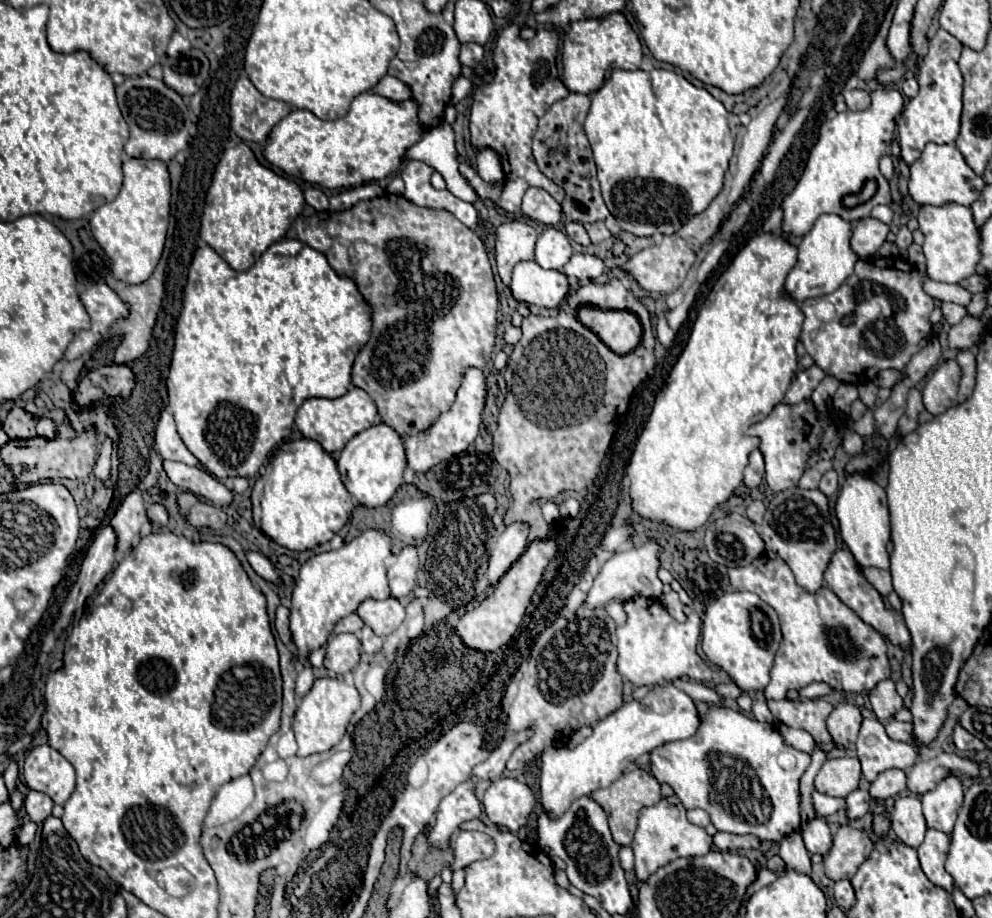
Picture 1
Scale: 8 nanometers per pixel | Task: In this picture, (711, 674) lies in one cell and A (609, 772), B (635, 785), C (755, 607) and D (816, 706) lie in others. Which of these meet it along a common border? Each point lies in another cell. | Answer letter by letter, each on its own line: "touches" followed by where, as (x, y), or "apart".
A: touches (661, 685)
B: apart
C: touches (714, 664)
D: apart

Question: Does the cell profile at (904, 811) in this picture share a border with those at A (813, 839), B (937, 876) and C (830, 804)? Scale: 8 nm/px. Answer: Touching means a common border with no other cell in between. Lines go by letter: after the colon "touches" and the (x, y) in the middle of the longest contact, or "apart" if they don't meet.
A: apart
B: touches (923, 838)
C: apart

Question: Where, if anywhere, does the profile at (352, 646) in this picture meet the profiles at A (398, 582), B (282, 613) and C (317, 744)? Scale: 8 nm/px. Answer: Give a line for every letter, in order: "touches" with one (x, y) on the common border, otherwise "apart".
A: apart
B: apart
C: touches (334, 675)

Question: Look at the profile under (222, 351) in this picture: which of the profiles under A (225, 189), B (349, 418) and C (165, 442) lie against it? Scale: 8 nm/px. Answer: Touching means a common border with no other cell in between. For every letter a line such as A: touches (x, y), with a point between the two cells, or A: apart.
A: touches (229, 264)
B: touches (318, 397)
C: touches (181, 437)

